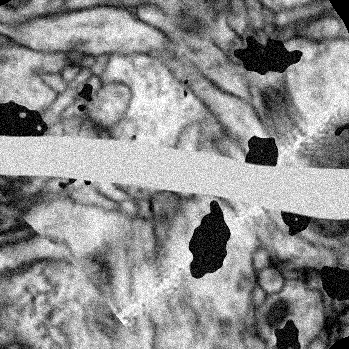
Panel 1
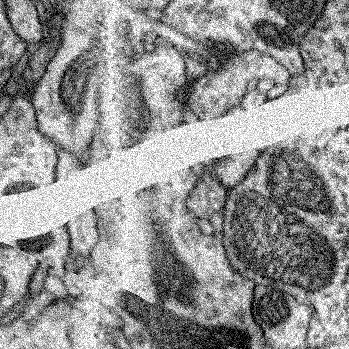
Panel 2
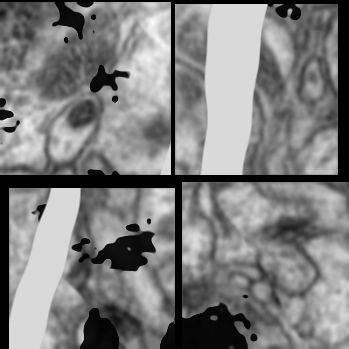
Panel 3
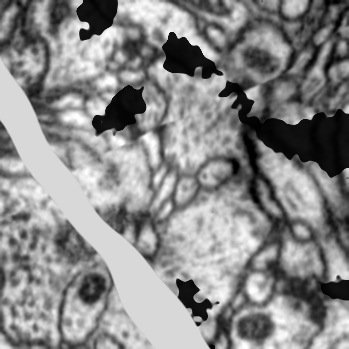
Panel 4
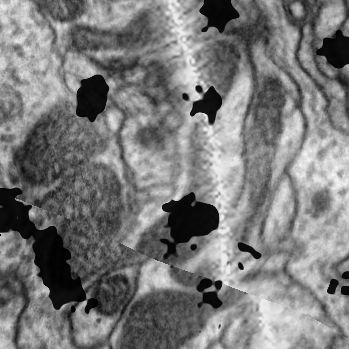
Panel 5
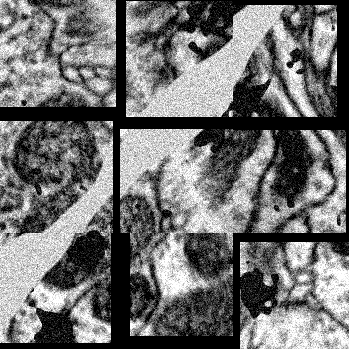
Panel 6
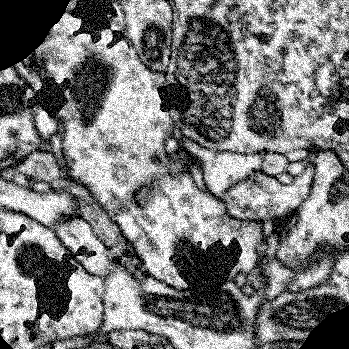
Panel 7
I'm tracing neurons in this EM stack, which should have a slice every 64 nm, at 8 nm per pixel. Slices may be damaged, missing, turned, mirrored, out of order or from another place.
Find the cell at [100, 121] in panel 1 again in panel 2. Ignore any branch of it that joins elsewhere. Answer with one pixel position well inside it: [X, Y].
[209, 98]

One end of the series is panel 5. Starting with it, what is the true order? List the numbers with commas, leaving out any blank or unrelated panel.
5, 6, 2, 7, 3, 4, 1

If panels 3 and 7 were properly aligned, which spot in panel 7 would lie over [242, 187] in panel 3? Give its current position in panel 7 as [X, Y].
[345, 224]

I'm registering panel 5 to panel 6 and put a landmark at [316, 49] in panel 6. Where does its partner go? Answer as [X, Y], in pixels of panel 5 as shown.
[316, 36]

